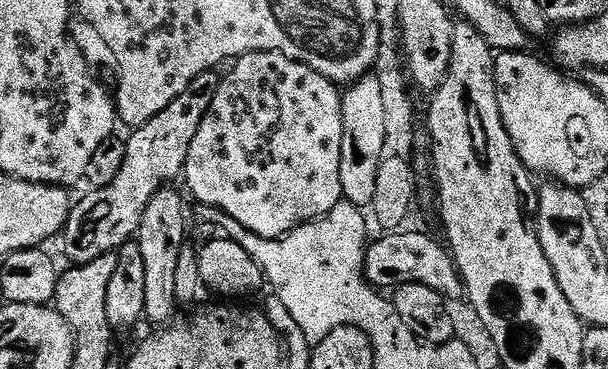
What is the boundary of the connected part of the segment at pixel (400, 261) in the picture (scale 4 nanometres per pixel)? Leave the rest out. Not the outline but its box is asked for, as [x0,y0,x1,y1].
[363,231,465,302]

